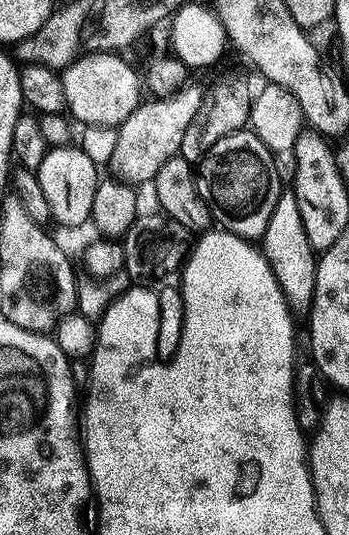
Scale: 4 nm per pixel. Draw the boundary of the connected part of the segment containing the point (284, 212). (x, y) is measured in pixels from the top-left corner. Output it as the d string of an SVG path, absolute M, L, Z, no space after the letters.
M283 190L280 194L276 210L272 210L272 218L268 218L268 226L260 237L260 247L272 266L286 299L295 309L309 309L314 297L318 262L314 248L308 242L308 234L304 234L304 222L300 222L300 206L296 206L294 191Z

